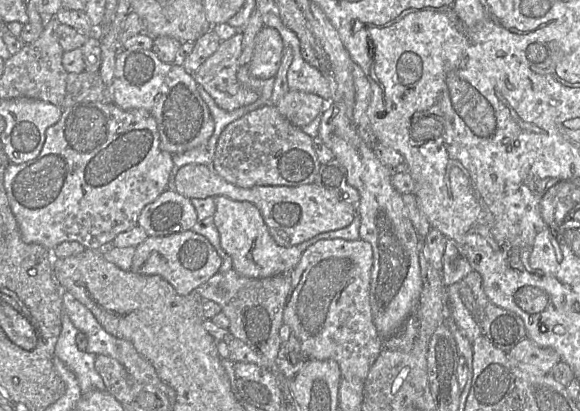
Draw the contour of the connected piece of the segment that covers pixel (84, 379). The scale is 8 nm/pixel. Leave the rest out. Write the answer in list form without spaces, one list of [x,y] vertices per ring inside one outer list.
[[[64,313],[61,331],[55,345],[55,357],[58,358],[76,377],[82,395],[92,391],[105,391],[105,385],[95,369],[97,355],[77,348],[75,338],[78,330]]]

